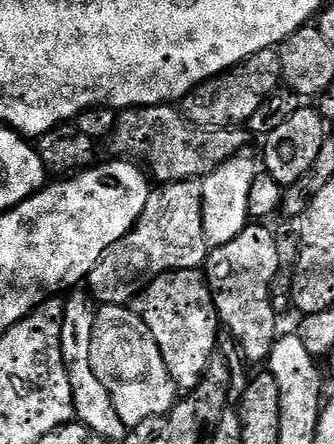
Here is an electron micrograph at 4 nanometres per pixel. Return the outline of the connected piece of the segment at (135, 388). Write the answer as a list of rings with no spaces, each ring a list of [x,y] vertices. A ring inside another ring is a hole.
[[[102,305],[97,312],[95,328],[91,332],[91,368],[99,380],[103,380],[103,388],[111,392],[111,404],[115,412],[119,412],[119,420],[123,420],[126,428],[138,426],[147,416],[166,416],[172,410],[179,397],[177,386],[167,372],[167,364],[163,364],[163,356],[159,352],[159,344],[155,344],[155,336],[147,328],[140,316],[134,314],[128,305]]]

